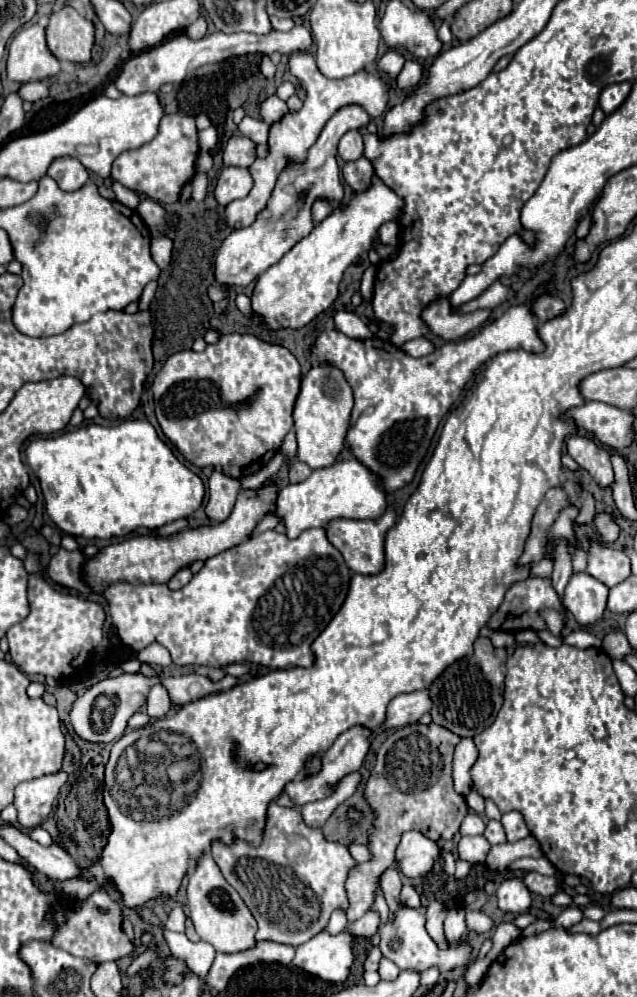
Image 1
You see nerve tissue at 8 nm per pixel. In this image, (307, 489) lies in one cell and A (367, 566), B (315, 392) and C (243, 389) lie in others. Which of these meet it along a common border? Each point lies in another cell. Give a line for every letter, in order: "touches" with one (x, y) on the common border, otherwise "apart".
A: touches (357, 518)
B: touches (324, 467)
C: apart

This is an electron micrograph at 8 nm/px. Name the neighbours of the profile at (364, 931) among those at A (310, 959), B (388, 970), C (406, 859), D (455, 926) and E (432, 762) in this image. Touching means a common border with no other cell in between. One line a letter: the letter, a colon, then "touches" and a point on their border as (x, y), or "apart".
A: touches (349, 934)
B: apart
C: apart
D: apart
E: touches (361, 916)

